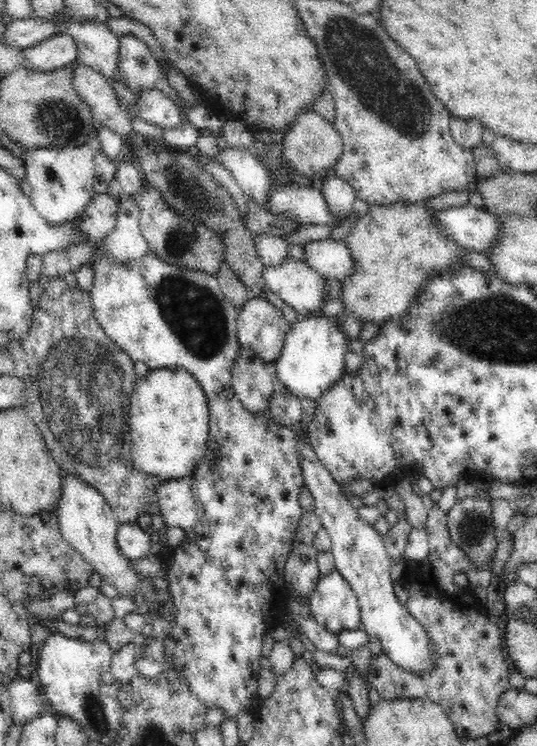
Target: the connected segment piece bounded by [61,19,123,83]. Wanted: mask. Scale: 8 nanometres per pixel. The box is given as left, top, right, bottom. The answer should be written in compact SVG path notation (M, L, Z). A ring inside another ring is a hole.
M64 19L61 22L61 32L68 33L78 43L78 60L94 68L106 80L117 80L123 83L119 76L118 39L106 24L88 20Z

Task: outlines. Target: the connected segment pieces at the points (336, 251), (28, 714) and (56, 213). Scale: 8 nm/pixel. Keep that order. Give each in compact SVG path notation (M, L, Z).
M325 239L303 245L304 258L312 269L318 269L324 278L346 280L354 274L354 261L345 241Z
M18 676L7 687L11 696L11 717L16 724L25 725L45 711L44 693L34 679Z
M91 142L59 149L21 148L25 156L27 181L31 188L30 199L37 213L54 227L74 221L95 195L95 144Z

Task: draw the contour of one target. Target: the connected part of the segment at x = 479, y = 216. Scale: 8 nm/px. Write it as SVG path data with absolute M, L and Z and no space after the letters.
M472 205L451 206L436 212L438 223L463 248L486 254L493 249L493 242L499 233L497 216L486 209Z

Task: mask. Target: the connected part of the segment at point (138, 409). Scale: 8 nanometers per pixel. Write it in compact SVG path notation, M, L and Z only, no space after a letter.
M178 367L149 370L136 381L136 392L130 398L128 426L133 465L164 481L190 477L206 454L210 418L204 389L192 373Z

